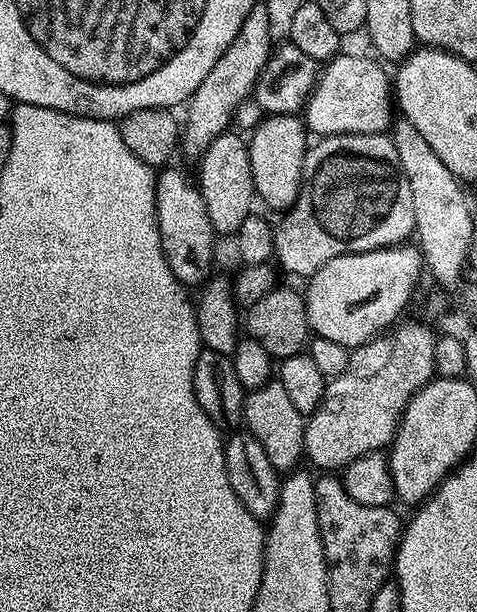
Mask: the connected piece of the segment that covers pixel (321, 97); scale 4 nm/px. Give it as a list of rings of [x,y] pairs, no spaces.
[[[338,53],[336,58],[324,63],[320,71],[317,86],[309,95],[308,103],[303,111],[304,121],[308,129],[317,136],[330,134],[383,134],[390,129],[395,118],[395,94],[391,89],[391,78],[385,75],[386,67],[372,57],[360,58],[357,54]]]

